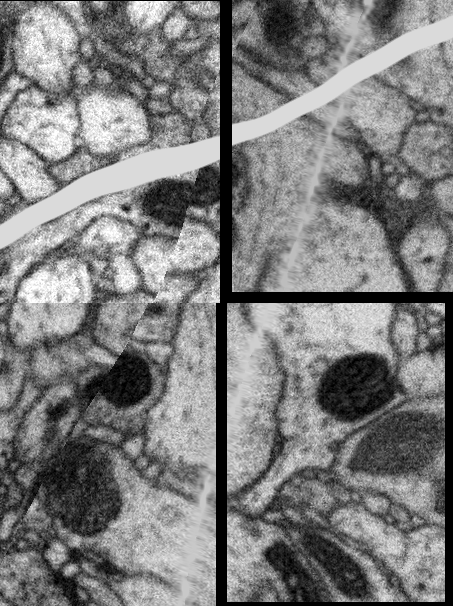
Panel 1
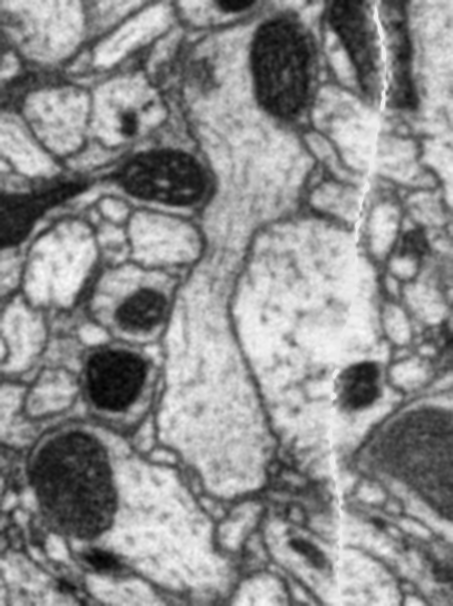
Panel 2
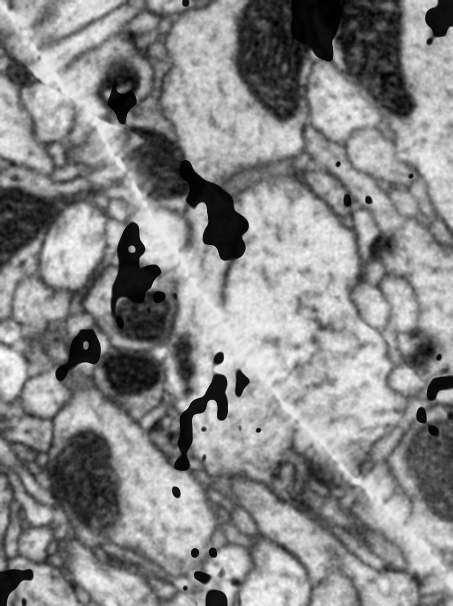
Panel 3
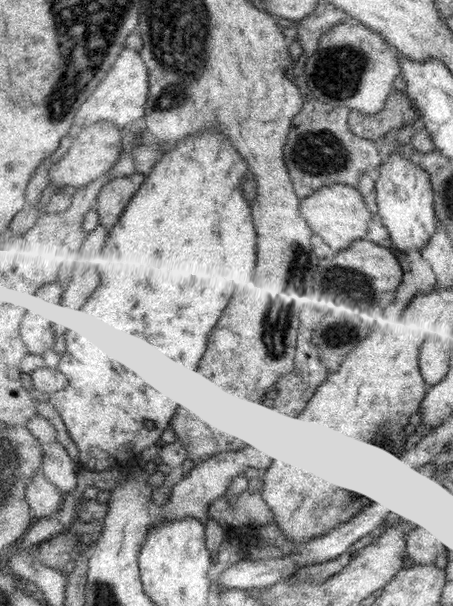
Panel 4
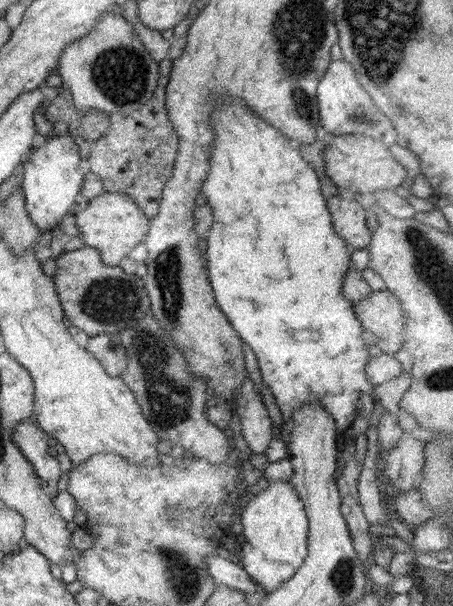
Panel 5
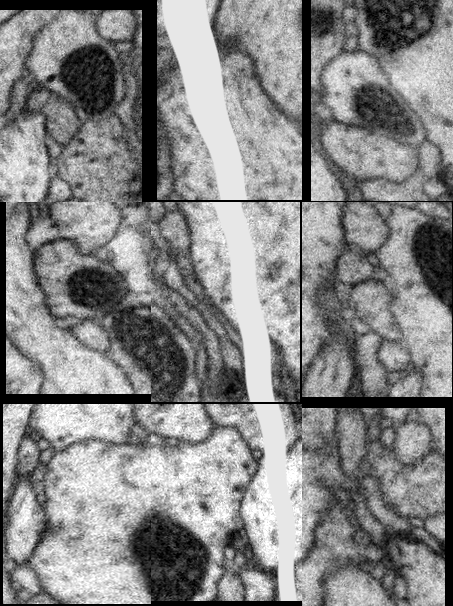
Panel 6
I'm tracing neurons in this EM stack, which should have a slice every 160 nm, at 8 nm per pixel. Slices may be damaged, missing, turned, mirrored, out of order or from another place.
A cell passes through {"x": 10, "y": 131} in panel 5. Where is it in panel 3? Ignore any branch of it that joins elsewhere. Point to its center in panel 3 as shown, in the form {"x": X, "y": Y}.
{"x": 51, "y": 101}

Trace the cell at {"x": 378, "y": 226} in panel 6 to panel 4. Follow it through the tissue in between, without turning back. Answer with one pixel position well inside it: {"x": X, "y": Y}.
{"x": 113, "y": 198}

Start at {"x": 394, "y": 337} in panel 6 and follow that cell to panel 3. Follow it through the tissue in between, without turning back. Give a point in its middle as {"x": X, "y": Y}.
{"x": 405, "y": 309}

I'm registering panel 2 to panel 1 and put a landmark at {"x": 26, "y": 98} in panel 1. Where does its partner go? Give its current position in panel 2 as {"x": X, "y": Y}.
{"x": 43, "y": 95}

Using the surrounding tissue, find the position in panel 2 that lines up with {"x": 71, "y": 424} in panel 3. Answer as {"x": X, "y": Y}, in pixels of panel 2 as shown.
{"x": 58, "y": 419}

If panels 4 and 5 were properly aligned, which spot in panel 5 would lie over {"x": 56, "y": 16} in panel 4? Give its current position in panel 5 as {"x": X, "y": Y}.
{"x": 412, "y": 33}

